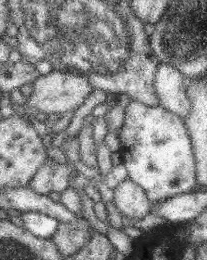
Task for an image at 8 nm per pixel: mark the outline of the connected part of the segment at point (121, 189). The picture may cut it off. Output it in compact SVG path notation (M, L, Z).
M128 178L113 189L116 210L130 219L140 219L151 212L151 204L143 190Z

